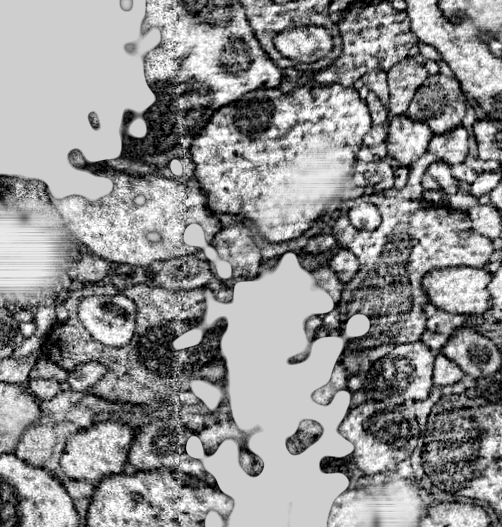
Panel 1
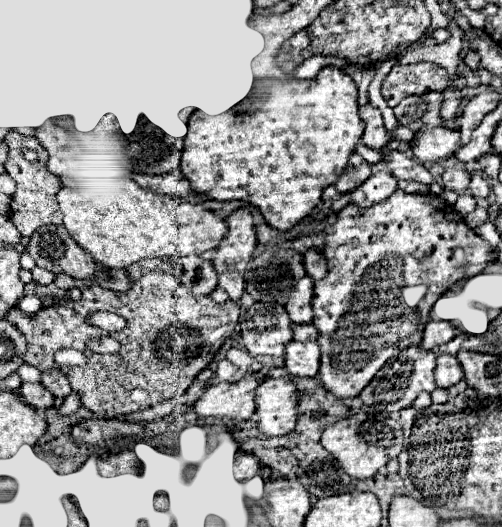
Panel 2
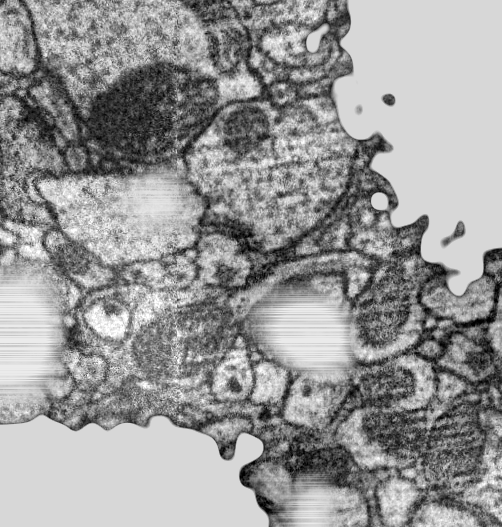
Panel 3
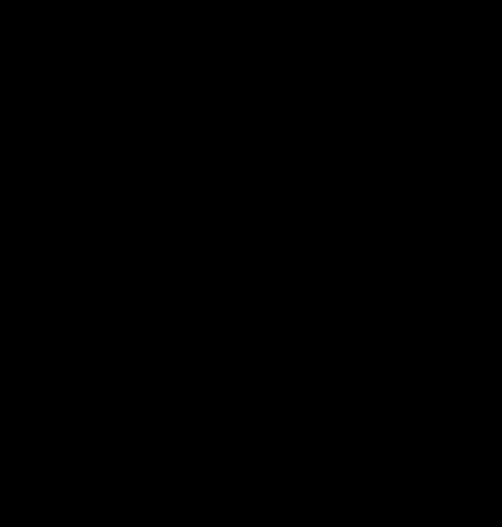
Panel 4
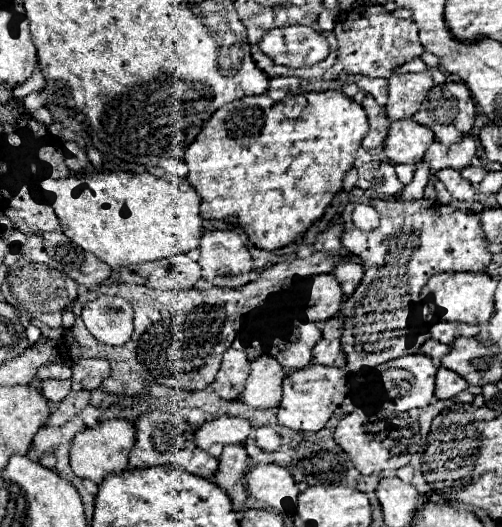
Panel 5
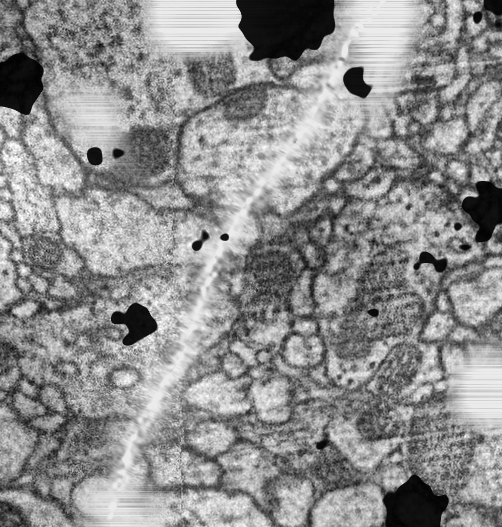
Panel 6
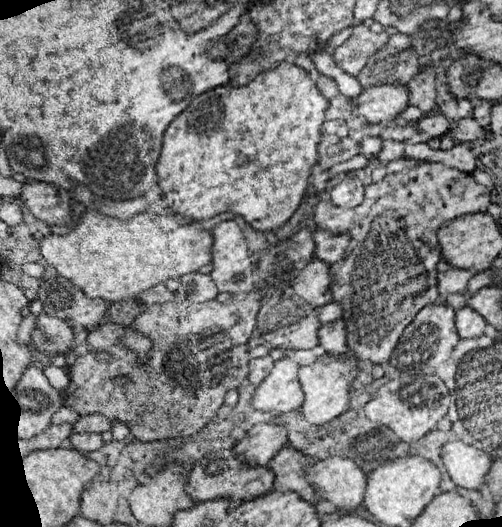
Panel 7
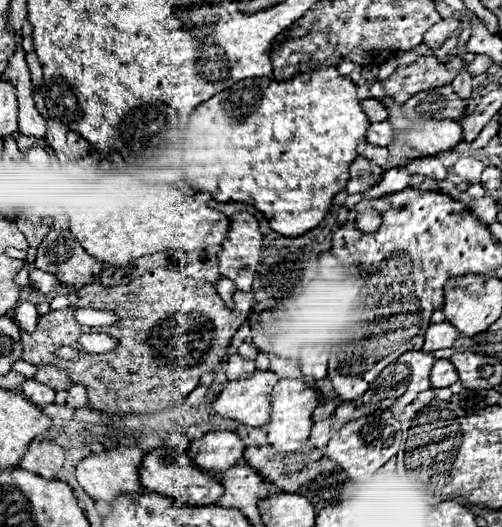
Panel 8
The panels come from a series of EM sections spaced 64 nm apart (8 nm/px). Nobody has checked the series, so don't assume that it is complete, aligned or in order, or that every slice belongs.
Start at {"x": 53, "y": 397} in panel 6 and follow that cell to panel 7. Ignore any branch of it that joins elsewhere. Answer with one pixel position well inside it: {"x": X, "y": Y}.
{"x": 98, "y": 423}

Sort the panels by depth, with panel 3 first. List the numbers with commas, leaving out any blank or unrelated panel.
3, 5, 1, 7, 8, 2, 6

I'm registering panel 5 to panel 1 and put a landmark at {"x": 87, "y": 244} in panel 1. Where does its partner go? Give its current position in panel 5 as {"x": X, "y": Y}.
{"x": 85, "y": 247}

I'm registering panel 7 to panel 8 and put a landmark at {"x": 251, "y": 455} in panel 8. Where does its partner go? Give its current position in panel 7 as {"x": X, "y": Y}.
{"x": 291, "y": 438}

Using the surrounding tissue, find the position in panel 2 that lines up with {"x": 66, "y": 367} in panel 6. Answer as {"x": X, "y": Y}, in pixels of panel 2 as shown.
{"x": 70, "y": 358}

